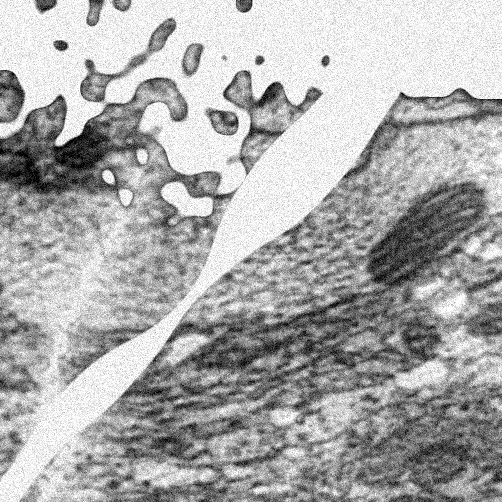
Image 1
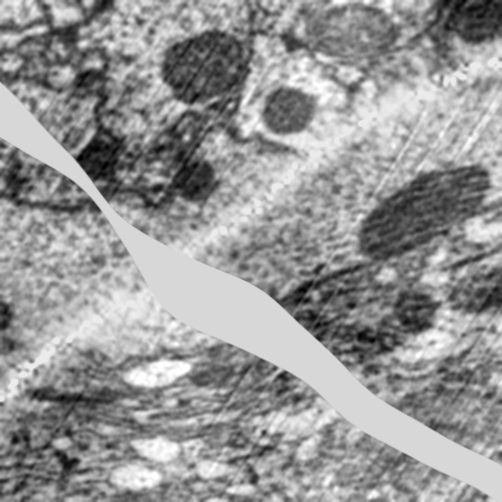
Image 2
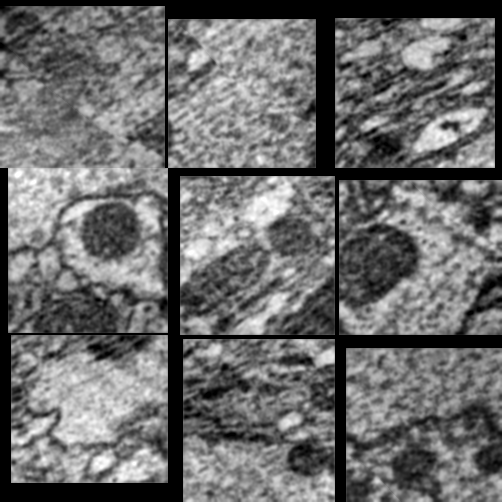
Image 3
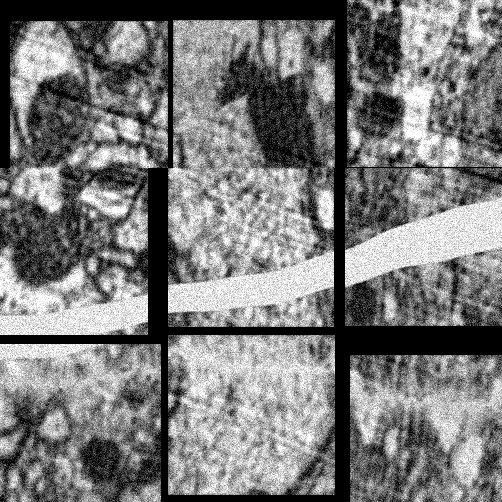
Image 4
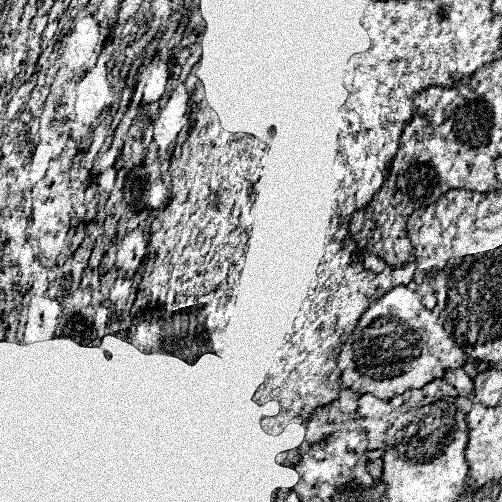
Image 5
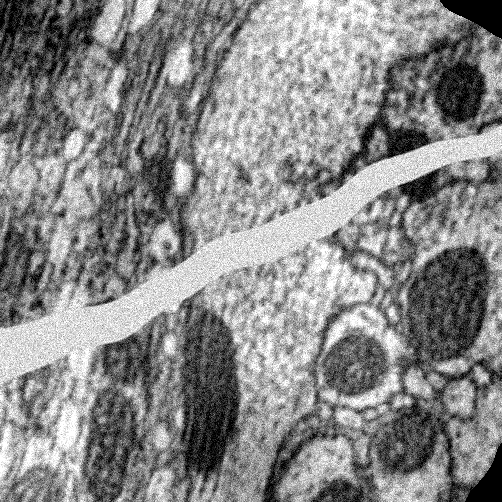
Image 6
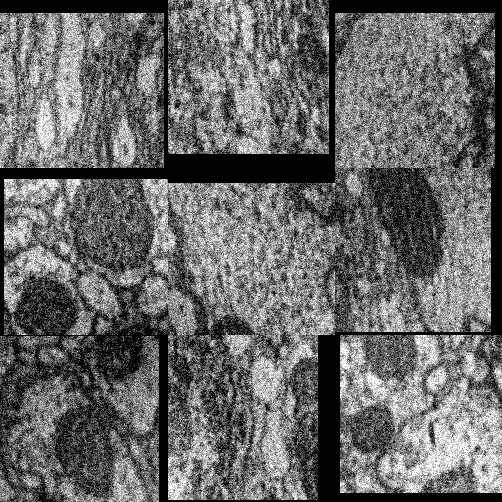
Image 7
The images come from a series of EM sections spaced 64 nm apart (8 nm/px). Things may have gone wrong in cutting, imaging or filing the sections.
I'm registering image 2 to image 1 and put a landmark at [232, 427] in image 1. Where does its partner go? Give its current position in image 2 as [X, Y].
[205, 432]

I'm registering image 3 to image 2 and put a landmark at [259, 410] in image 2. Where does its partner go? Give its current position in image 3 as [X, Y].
[341, 117]

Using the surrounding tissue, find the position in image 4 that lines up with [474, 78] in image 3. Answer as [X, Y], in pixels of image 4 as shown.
[400, 451]

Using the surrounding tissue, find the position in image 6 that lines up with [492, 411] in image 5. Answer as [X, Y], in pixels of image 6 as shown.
[465, 425]

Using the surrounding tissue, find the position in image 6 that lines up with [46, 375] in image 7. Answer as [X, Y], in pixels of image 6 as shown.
[333, 429]

